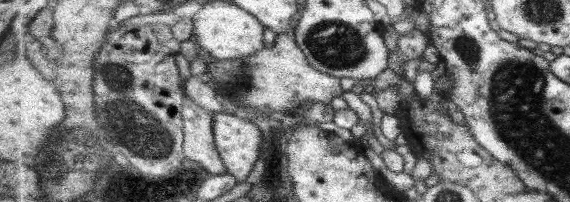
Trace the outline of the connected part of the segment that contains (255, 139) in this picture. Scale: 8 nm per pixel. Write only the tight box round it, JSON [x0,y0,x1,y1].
[213,112,263,182]

